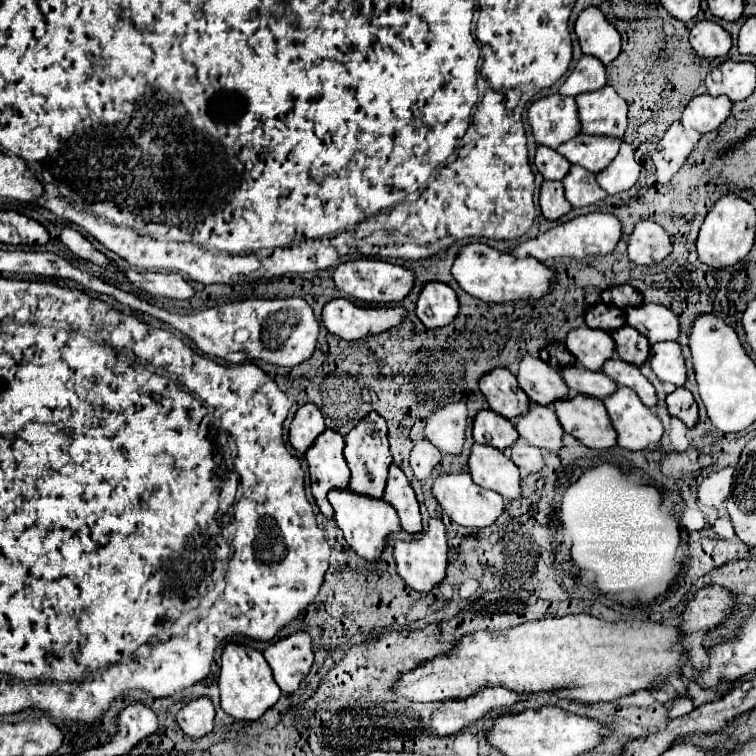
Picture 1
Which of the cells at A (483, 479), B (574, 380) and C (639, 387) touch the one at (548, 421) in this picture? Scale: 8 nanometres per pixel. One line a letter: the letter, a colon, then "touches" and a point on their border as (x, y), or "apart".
A: apart
B: apart
C: apart

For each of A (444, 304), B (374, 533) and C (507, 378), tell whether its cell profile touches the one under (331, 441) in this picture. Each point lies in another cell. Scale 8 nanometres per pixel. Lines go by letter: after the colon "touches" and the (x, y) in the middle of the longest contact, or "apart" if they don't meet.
A: apart
B: touches (329, 501)
C: apart

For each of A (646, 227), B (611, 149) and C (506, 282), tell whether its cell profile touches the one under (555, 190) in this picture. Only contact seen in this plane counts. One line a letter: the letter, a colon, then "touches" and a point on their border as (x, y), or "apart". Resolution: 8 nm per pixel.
A: apart
B: apart
C: apart

